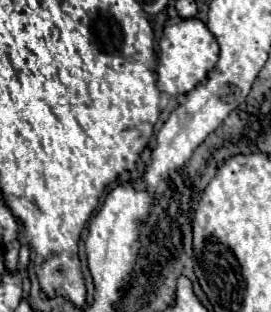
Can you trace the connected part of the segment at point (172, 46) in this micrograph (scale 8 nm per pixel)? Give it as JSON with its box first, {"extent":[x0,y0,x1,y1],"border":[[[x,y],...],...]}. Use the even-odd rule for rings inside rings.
{"extent":[157,18,219,96],"border":[[[171,18],[159,40],[159,66],[157,66],[157,88],[169,96],[185,96],[199,82],[205,80],[207,72],[217,64],[219,46],[207,26],[197,18]]]}

